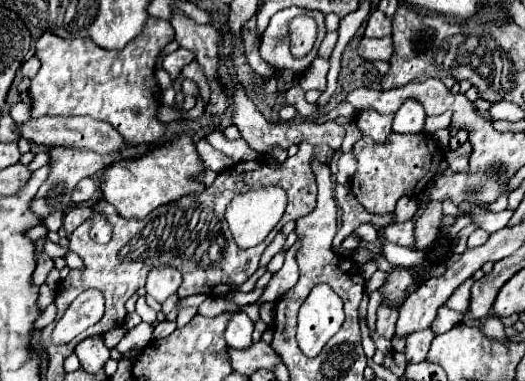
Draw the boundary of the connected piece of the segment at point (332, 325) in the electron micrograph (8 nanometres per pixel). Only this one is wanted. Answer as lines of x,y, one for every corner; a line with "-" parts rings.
318,284
298,311
298,347
306,357
316,357
345,321
343,301
327,284

